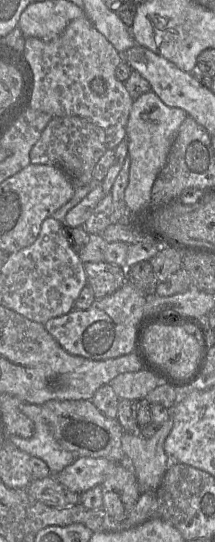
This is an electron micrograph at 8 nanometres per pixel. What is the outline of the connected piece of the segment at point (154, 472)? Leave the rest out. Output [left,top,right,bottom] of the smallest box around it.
[122,405,174,492]

